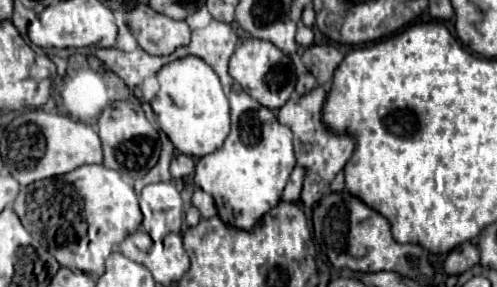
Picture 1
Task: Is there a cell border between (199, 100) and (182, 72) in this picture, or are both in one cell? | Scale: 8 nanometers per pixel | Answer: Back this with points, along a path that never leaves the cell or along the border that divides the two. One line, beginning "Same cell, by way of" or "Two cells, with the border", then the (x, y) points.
Same cell, by way of (193, 95)

